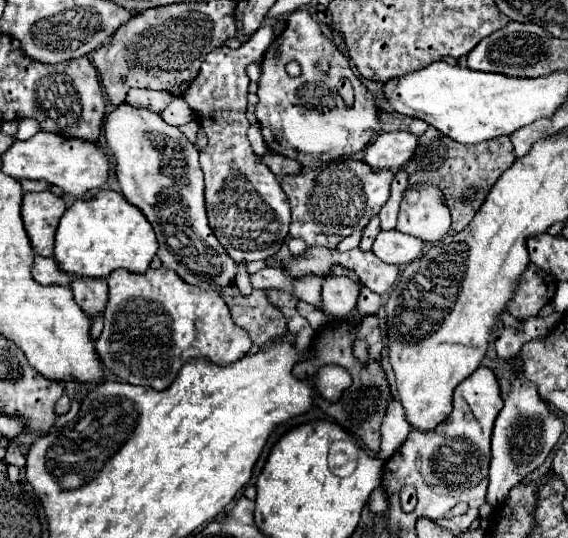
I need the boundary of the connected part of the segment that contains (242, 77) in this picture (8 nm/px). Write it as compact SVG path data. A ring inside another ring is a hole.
M262 26L236 50L228 46L212 50L202 62L200 74L182 94L184 102L200 116L200 128L208 136L208 146L200 150L208 222L218 242L222 242L228 256L236 262L266 260L274 256L280 250L290 224L288 198L276 176L258 160L248 140L250 122L246 118L246 98L250 78L246 66L260 62L272 40L272 28Z

